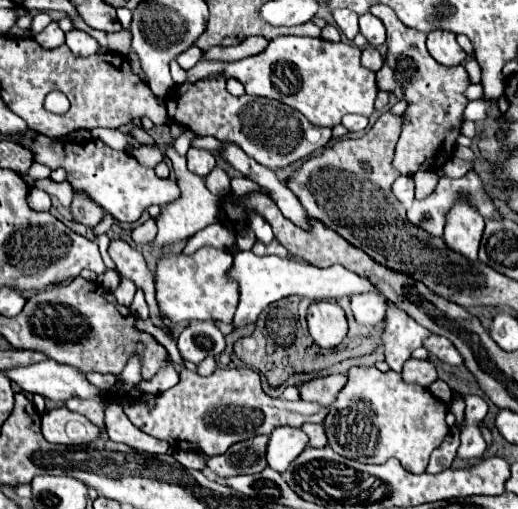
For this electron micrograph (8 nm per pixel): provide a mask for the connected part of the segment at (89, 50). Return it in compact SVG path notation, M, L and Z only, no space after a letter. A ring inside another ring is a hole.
M72 29L72 31L66 33L66 45L68 45L70 51L72 51L74 55L78 55L78 57L96 55L96 51L98 51L98 47L100 47L94 37L90 37L90 35L84 33L84 31L76 31L76 29Z

